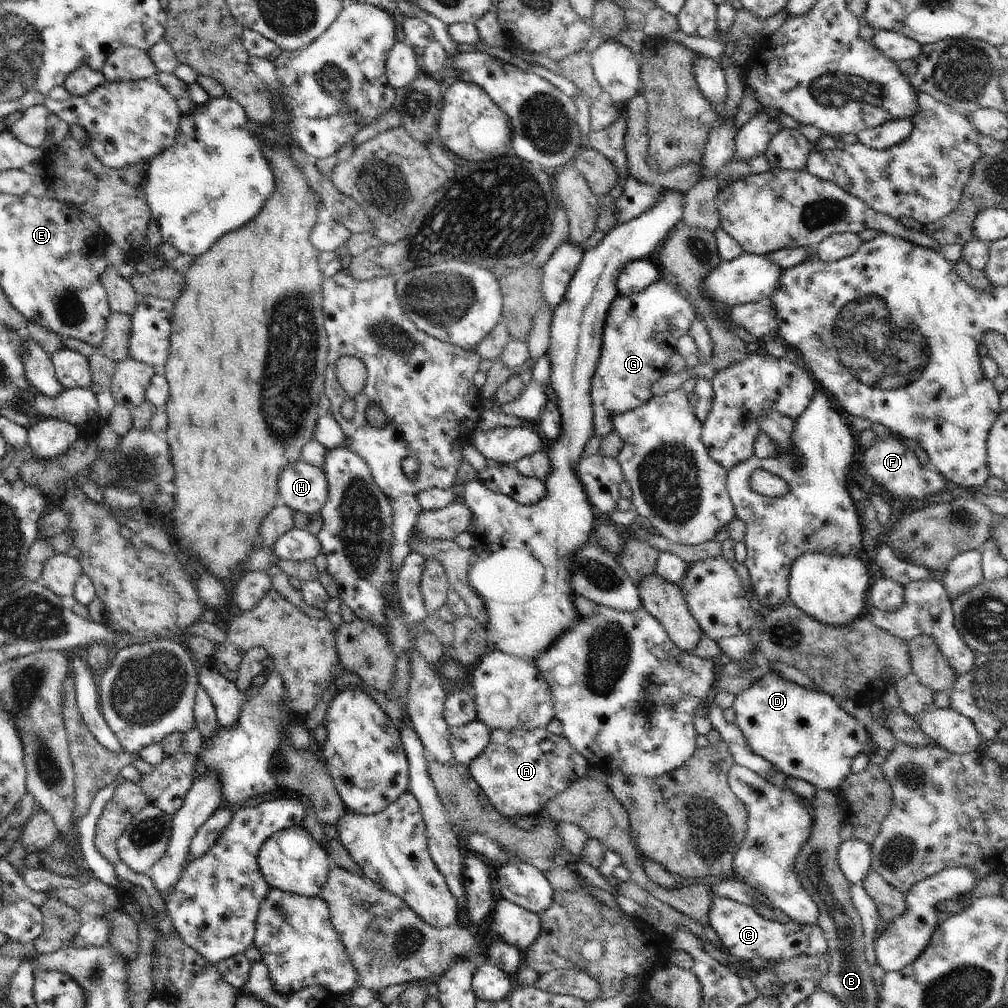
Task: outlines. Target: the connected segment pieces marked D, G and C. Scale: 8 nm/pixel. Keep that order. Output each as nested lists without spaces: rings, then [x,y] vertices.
[[[771,670],[758,682],[735,696],[733,709],[736,714],[734,724],[744,735],[750,748],[785,772],[789,777],[802,779],[816,788],[837,792],[842,781],[851,773],[851,766],[858,754],[872,756],[878,750],[866,727],[852,717],[837,698],[824,691],[805,688],[796,682],[780,676]]]
[[[663,276],[660,281],[651,284],[646,290],[634,296],[627,297],[618,294],[612,301],[603,328],[601,356],[591,382],[594,435],[598,435],[600,438],[606,436],[610,431],[614,430],[614,415],[623,415],[625,412],[646,404],[653,397],[650,386],[667,373],[666,365],[670,360],[670,356],[676,351],[676,343],[682,335],[687,334],[696,318],[692,306],[676,288],[674,277]]]
[[[724,897],[713,900],[709,908],[709,925],[722,941],[726,954],[740,962],[754,958],[784,962],[800,955],[828,953],[828,943],[819,925],[803,925],[792,919],[786,924],[769,921],[756,913],[754,907]]]

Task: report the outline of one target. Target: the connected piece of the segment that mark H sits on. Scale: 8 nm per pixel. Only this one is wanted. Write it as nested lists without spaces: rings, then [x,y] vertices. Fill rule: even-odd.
[[[301,458],[288,464],[278,478],[278,496],[294,512],[313,515],[326,504],[329,488],[323,467]]]

